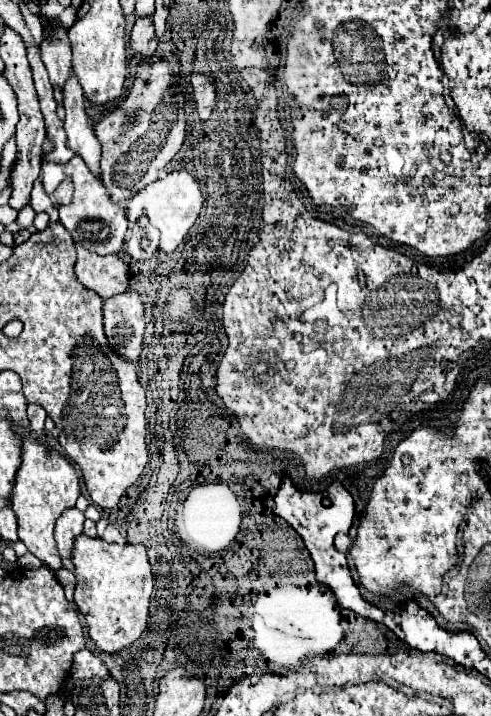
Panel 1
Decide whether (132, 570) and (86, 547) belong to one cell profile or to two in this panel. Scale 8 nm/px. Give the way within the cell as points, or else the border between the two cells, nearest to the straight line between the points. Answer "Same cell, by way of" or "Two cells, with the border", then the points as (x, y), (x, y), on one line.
Same cell, by way of (131, 570)

